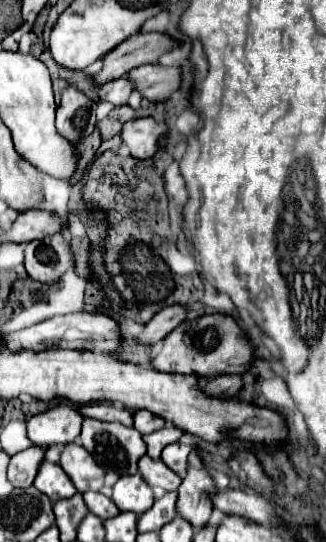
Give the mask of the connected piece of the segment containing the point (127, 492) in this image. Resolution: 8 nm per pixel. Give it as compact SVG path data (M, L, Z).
M139 473L125 475L113 485L113 503L119 511L133 511L137 515L145 513L153 505L151 487L143 481Z

